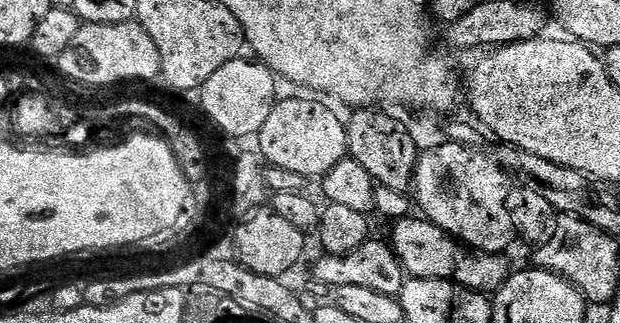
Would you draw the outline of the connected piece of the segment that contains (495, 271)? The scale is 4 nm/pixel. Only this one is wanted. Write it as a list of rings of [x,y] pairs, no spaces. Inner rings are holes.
[[[403,218],[393,221],[394,227],[394,244],[392,243],[392,251],[398,257],[401,271],[407,277],[416,280],[453,280],[455,284],[459,284],[461,288],[470,288],[473,292],[483,294],[493,294],[502,287],[502,283],[512,275],[512,267],[502,254],[475,254],[473,251],[467,250],[455,237],[446,232],[443,228],[437,226],[430,220],[425,218],[417,218],[418,220],[409,220]]]

